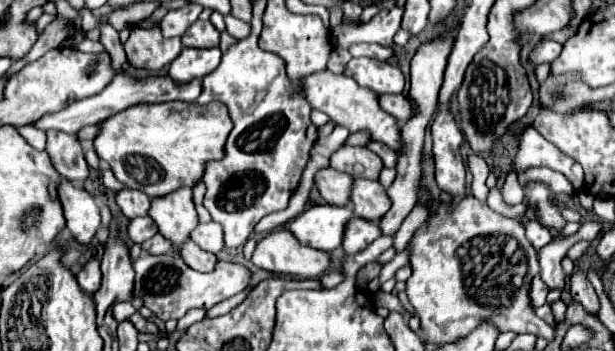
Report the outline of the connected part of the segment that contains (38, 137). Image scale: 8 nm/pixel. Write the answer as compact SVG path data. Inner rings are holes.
M26 125L18 128L18 132L20 132L20 134L28 140L28 144L32 144L36 150L44 150L44 144L46 144L46 132L44 132L44 130Z

